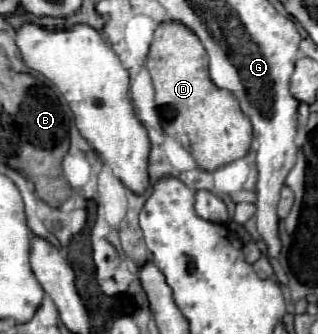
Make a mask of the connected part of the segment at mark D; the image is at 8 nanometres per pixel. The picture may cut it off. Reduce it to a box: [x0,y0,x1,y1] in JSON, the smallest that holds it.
[146,22,252,170]

